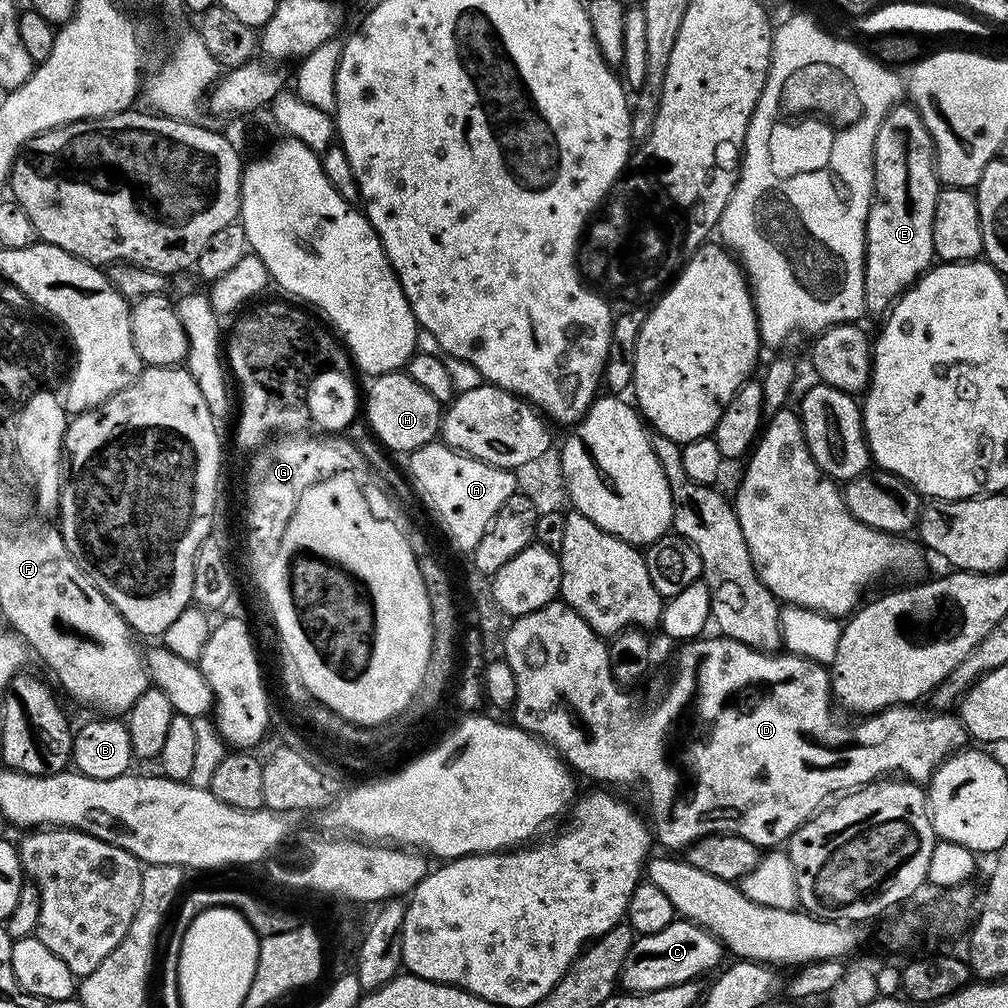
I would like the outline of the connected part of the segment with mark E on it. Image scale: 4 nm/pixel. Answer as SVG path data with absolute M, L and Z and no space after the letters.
M897 103L888 111L872 151L872 205L864 227L864 312L883 317L903 292L915 284L929 268L933 267L934 250L934 206L940 193L941 183L936 175L932 139L916 113L907 103Z

